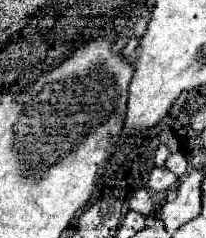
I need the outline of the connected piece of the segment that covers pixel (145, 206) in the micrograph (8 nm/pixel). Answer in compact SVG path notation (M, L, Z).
M138 189L132 197L130 197L130 209L132 211L136 211L136 213L140 213L140 215L150 215L150 211L152 211L152 201L150 201L150 195L148 195L148 191L146 189Z

